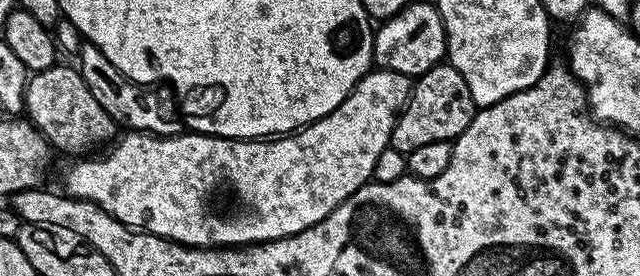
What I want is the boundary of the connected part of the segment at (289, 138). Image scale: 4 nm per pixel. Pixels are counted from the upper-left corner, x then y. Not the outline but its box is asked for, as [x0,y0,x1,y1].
[65,69,412,247]

